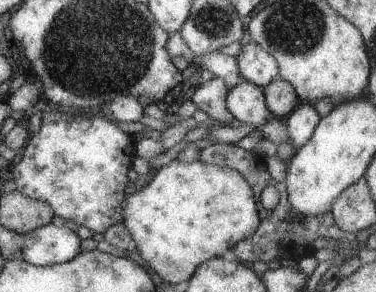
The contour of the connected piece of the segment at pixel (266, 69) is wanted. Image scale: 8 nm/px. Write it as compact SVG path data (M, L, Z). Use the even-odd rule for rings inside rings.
M253 42L242 46L236 62L241 77L262 90L279 77L276 60Z

